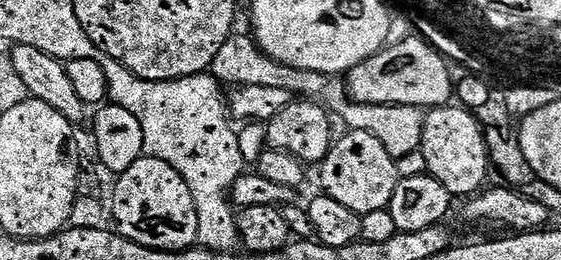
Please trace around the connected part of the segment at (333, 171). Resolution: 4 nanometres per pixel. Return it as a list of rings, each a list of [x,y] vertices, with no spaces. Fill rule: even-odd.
[[[346,130],[344,134],[342,139],[340,136],[334,142],[325,162],[320,164],[320,190],[360,216],[386,210],[391,197],[395,197],[399,182],[398,160],[393,159],[391,153],[383,149],[383,144],[376,137],[371,137],[371,133]]]

